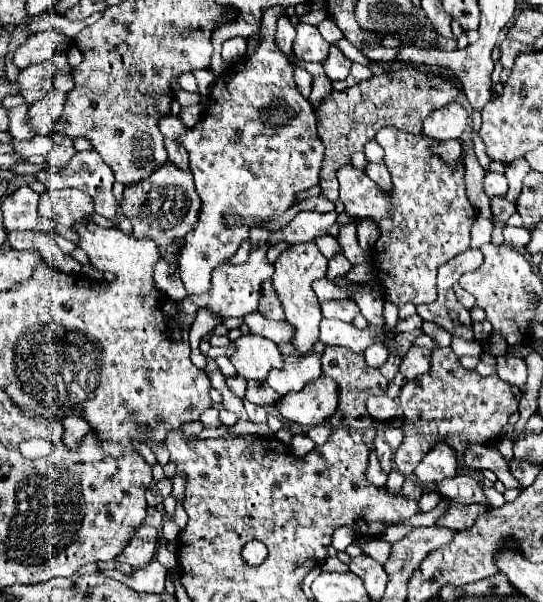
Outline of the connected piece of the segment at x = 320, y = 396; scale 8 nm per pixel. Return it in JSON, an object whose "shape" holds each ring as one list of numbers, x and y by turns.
{"shape":[[318,378,298,392,290,392,276,402,278,414,300,426,326,422,338,404,338,386,330,378]]}

